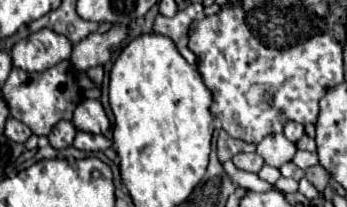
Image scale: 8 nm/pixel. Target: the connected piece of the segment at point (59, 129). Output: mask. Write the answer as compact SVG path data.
M58 121L54 125L54 129L48 133L48 139L50 139L50 145L54 149L64 149L64 147L70 147L72 141L76 137L76 127L70 123L70 121Z

